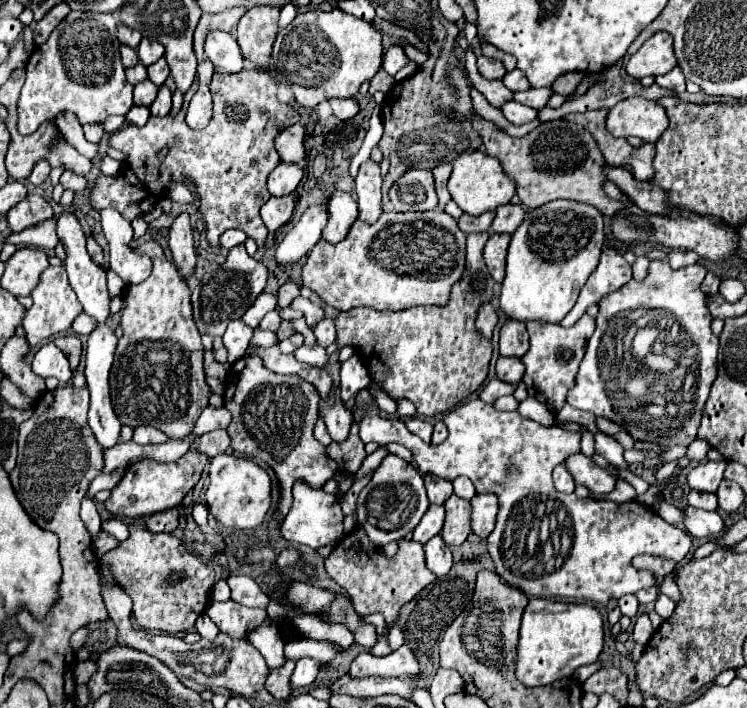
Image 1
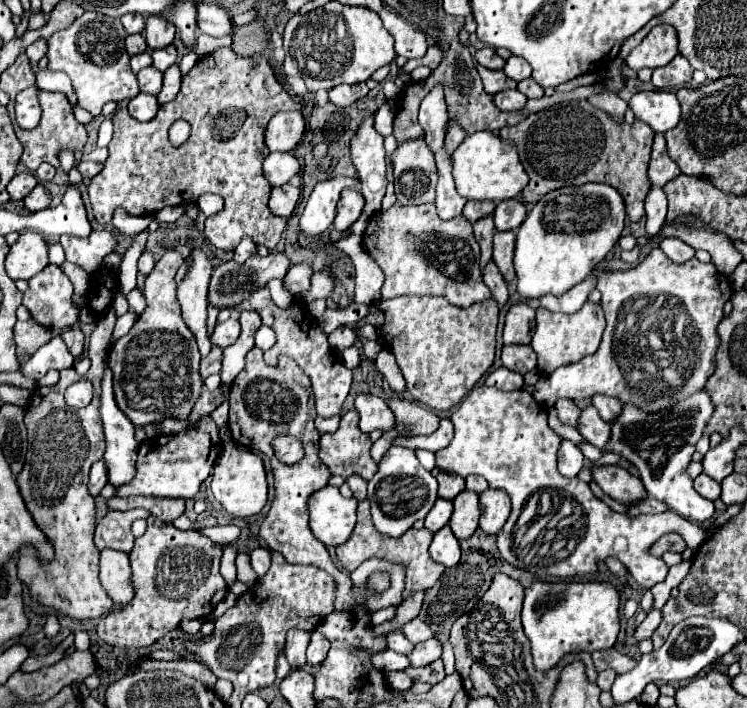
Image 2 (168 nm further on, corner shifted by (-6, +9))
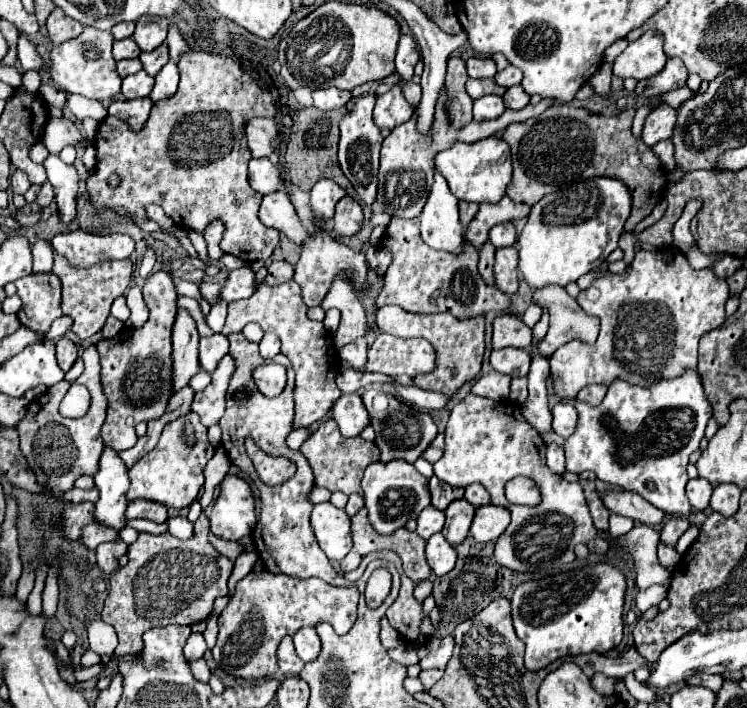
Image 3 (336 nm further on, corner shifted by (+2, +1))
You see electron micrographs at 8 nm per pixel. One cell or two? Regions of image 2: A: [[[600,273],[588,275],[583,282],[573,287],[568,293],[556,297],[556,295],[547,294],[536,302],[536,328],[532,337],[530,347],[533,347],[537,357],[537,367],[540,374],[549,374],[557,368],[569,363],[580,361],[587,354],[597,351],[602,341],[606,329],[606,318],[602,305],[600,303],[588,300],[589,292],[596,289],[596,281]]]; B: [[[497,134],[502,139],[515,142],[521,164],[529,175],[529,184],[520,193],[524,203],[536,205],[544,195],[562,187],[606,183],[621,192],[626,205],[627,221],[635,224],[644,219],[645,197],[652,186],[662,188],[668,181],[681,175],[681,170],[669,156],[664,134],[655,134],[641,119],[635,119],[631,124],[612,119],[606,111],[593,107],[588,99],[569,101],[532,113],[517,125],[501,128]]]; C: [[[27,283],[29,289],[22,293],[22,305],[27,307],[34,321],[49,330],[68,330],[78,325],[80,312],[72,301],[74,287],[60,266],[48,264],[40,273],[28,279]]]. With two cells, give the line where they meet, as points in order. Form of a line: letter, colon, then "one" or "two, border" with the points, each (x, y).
A: two, border (587, 299), (579, 310), (572, 313), (537, 306)
B: two, border (656, 134), (653, 138), (647, 168), (647, 176), (652, 185)
C: one

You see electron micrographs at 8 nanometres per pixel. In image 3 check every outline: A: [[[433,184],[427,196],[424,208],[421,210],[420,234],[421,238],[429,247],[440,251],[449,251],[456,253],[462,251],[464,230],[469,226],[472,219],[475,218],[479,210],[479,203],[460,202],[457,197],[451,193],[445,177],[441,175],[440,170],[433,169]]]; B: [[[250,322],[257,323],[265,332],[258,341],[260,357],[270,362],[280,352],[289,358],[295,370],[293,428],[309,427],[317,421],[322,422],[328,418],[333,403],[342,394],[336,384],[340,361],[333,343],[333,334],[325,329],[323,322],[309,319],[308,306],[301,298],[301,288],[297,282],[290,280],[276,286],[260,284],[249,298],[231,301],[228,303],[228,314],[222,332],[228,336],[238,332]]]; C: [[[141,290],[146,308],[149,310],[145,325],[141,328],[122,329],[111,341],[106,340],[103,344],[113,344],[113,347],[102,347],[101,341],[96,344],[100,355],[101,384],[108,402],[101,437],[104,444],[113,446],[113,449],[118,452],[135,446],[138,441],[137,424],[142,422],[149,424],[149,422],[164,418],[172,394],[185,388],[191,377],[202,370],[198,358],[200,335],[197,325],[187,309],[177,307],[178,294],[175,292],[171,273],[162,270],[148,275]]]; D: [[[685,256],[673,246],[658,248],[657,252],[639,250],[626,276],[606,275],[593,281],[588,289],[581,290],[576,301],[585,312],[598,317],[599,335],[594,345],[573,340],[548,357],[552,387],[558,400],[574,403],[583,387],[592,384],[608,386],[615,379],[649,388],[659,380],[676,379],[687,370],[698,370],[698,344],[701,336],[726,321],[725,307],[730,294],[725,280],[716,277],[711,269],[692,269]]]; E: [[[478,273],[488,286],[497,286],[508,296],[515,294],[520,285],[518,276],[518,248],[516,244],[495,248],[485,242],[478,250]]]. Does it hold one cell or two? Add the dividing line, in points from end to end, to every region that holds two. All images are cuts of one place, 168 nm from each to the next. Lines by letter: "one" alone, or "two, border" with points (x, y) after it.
A: two, border (460, 202), (458, 204), (458, 218), (460, 224), (465, 228)
B: two, border (265, 332), (272, 332), (279, 339), (280, 351)
C: two, border (178, 308), (171, 327), (172, 388), (174, 392)
D: one
E: two, border (496, 248), (493, 261), (493, 277), (496, 285)

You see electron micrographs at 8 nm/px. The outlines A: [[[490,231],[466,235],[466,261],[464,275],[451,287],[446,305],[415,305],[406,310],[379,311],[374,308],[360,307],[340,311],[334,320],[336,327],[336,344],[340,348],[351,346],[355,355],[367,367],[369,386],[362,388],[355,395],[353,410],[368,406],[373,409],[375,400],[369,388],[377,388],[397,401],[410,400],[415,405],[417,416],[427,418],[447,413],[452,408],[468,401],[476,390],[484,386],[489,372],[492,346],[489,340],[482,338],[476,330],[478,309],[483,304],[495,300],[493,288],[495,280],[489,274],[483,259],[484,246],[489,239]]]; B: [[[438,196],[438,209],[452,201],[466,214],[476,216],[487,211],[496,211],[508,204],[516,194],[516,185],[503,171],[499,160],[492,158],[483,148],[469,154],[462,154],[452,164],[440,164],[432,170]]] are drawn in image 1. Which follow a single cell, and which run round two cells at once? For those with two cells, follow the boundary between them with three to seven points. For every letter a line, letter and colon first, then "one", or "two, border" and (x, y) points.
A: one
B: two, border (452, 164), (451, 173), (447, 181), (447, 191), (452, 200)

